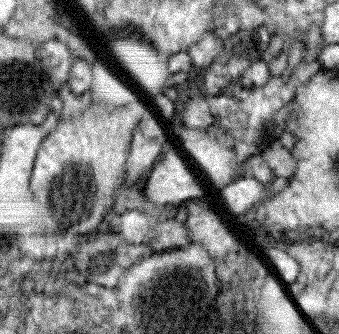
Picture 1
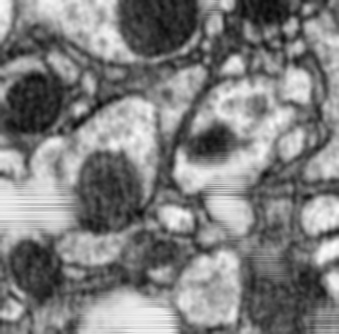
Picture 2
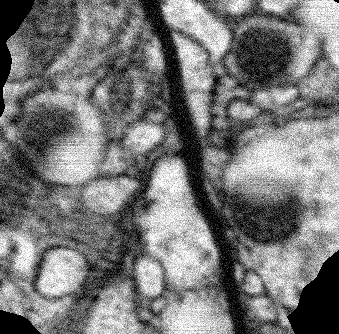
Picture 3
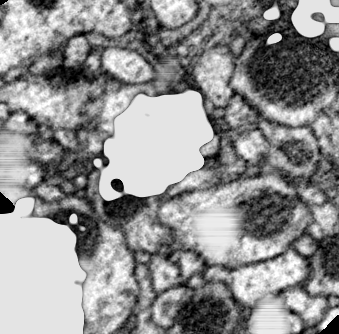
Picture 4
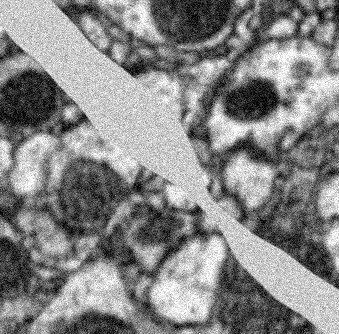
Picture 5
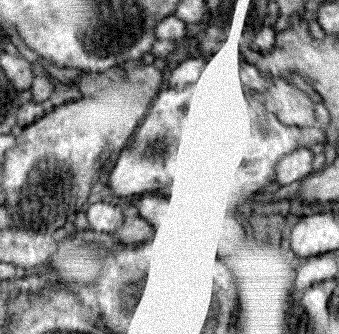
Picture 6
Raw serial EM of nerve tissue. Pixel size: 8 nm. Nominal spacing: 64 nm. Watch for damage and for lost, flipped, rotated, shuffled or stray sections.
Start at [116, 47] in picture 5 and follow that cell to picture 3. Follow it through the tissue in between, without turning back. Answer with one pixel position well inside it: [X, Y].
[241, 110]

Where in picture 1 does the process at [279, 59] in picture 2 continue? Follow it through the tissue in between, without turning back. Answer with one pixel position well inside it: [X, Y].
[220, 106]

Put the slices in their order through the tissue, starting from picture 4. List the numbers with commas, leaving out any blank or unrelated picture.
4, 1, 3, 6, 2, 5

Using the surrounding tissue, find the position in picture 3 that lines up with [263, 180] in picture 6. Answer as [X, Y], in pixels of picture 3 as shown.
[148, 249]

